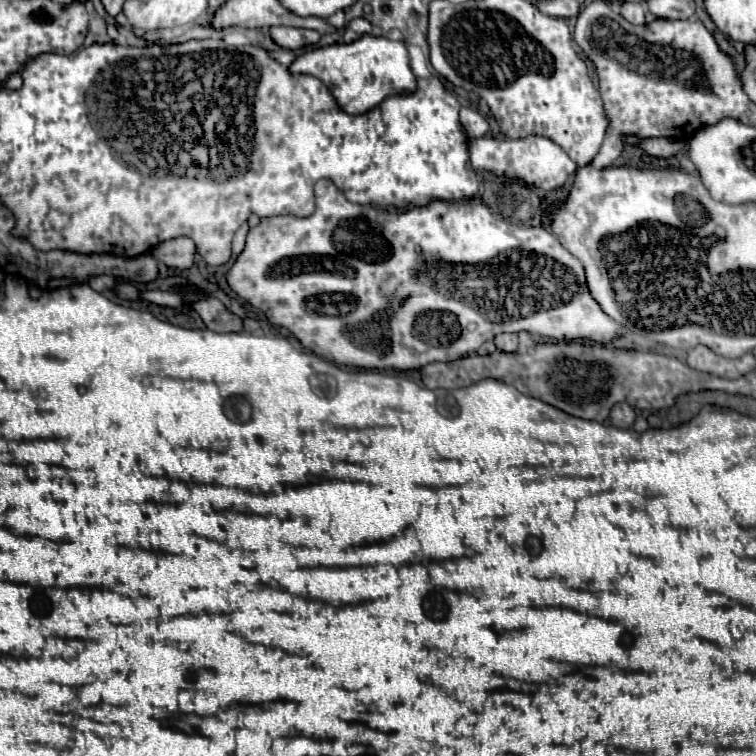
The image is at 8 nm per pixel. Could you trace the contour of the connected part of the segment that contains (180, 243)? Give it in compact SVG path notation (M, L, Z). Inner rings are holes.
M177 237L159 243L151 249L151 255L173 269L189 269L195 257L195 243L189 237Z

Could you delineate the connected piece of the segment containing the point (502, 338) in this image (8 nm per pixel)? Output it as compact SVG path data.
M501 333L495 337L495 345L499 351L515 351L517 349L517 335L515 333Z

